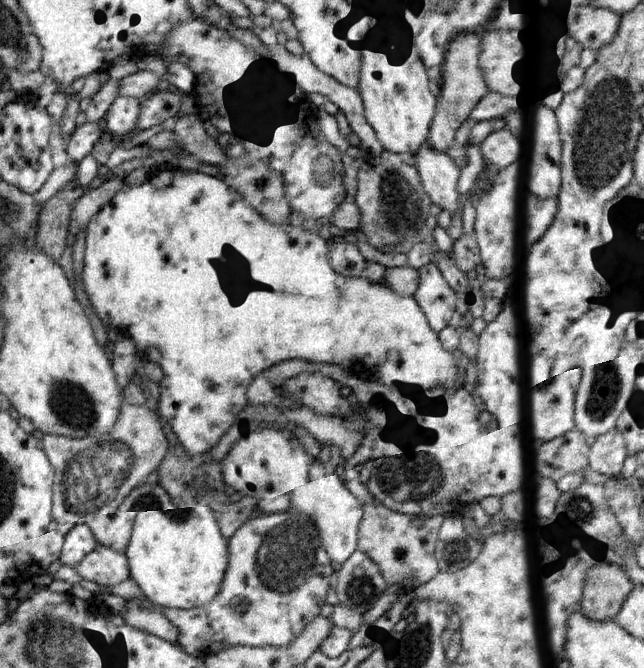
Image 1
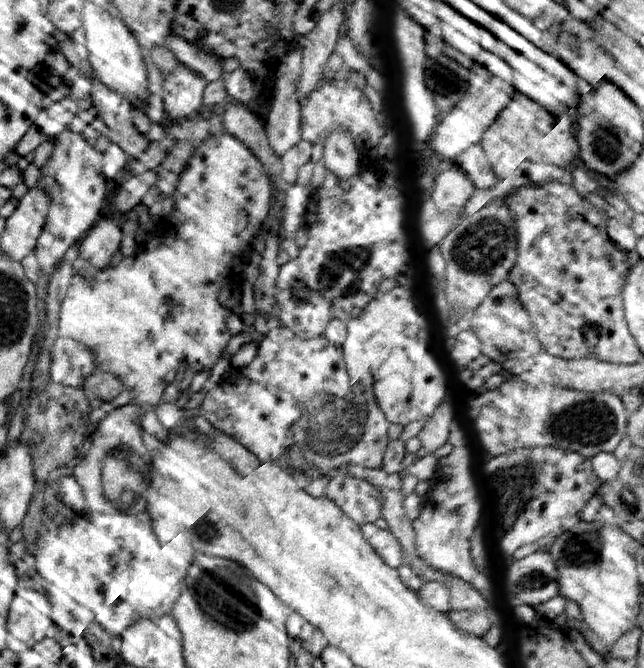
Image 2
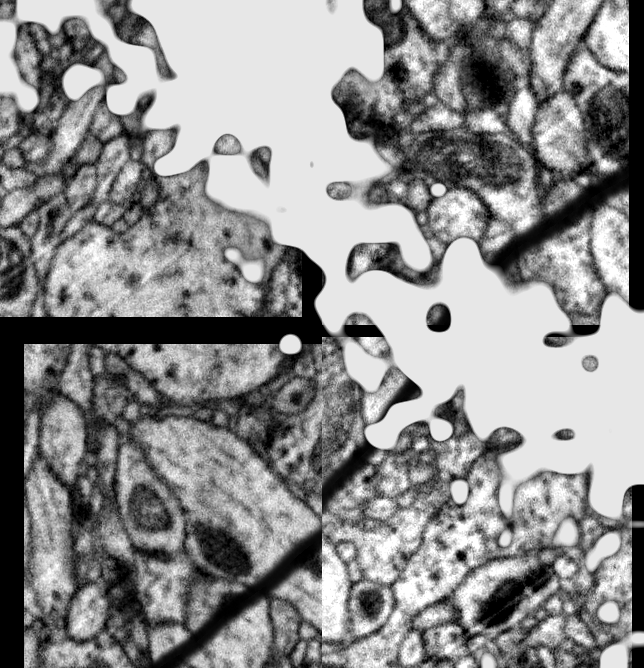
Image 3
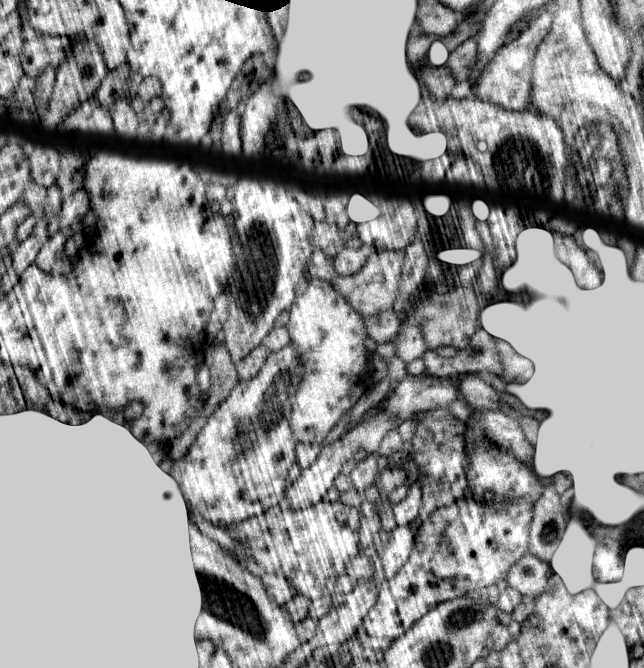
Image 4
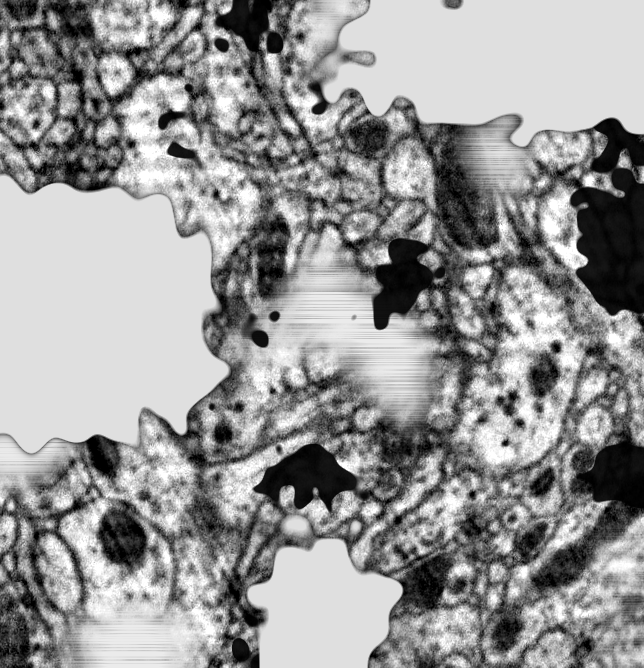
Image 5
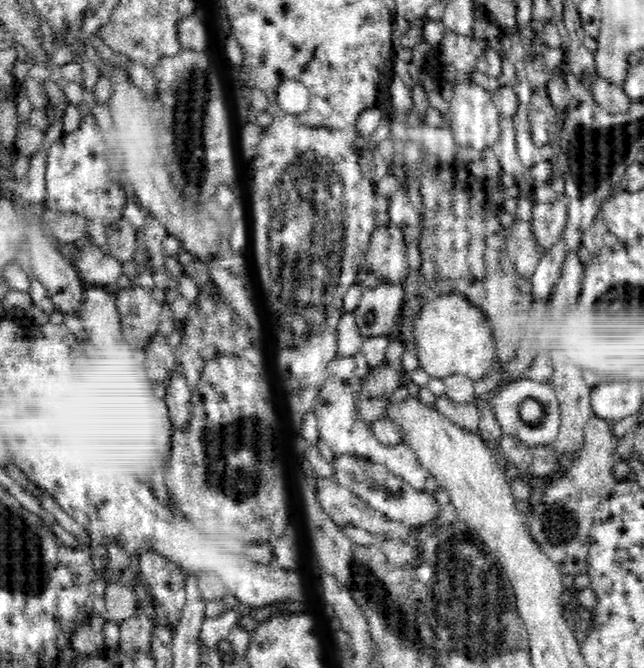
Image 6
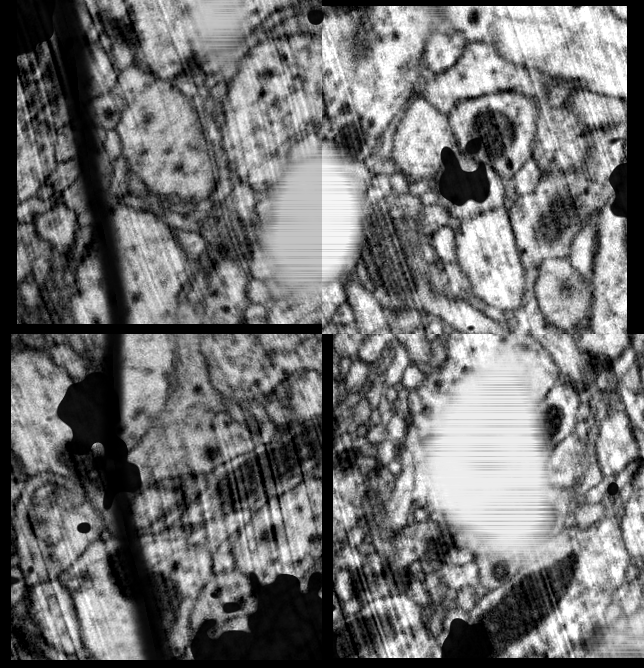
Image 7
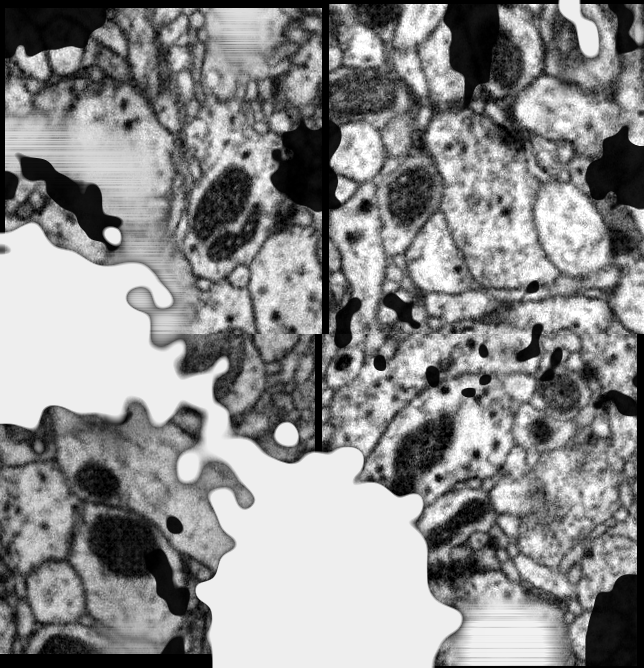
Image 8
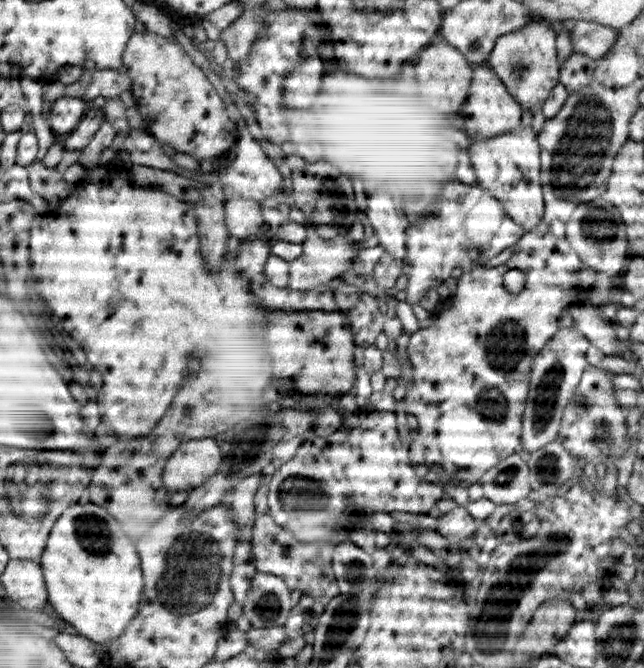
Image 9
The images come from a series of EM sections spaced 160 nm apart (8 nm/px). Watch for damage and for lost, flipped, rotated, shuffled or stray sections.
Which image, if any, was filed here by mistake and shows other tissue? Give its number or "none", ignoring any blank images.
6

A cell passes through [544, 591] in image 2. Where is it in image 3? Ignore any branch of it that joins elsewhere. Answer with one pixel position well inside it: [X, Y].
[499, 596]

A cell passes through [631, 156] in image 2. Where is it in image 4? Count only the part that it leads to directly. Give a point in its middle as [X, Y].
[524, 160]

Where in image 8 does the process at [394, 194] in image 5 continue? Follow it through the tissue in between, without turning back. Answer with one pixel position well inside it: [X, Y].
[356, 151]

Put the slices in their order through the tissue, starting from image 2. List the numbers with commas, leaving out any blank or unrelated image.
2, 8, 3, 4, 5, 7, 9, 1

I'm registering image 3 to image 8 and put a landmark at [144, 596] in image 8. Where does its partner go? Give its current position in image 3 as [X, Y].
[247, 646]

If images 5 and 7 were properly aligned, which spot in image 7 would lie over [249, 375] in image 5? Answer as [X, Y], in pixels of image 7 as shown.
[216, 425]

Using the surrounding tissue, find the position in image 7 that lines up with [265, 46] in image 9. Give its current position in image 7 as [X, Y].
[262, 86]

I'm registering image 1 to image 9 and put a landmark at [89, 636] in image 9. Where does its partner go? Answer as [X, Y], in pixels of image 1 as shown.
[191, 619]

